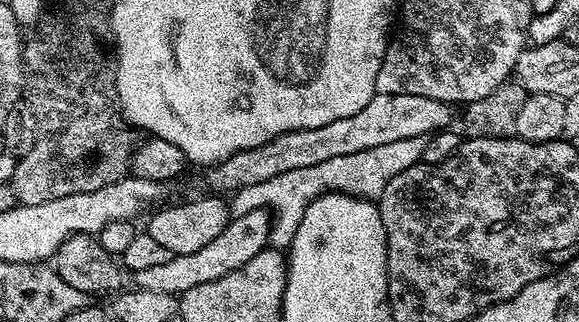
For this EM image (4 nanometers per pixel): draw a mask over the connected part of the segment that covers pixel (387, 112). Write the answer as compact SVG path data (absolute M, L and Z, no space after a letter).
M376 93L355 115L346 115L346 119L338 119L334 123L325 123L322 127L303 129L302 131L286 131L286 135L278 135L270 139L270 143L262 143L262 147L254 147L250 151L238 151L225 161L211 166L204 177L208 184L207 192L212 195L235 195L238 190L254 187L254 183L266 183L274 179L274 175L286 175L286 171L298 171L298 167L314 167L314 163L323 163L326 159L334 159L334 155L354 155L354 151L366 151L370 147L382 147L382 143L395 143L397 139L414 139L428 137L439 129L444 129L452 121L453 106L442 99L426 99L424 95L386 95Z

